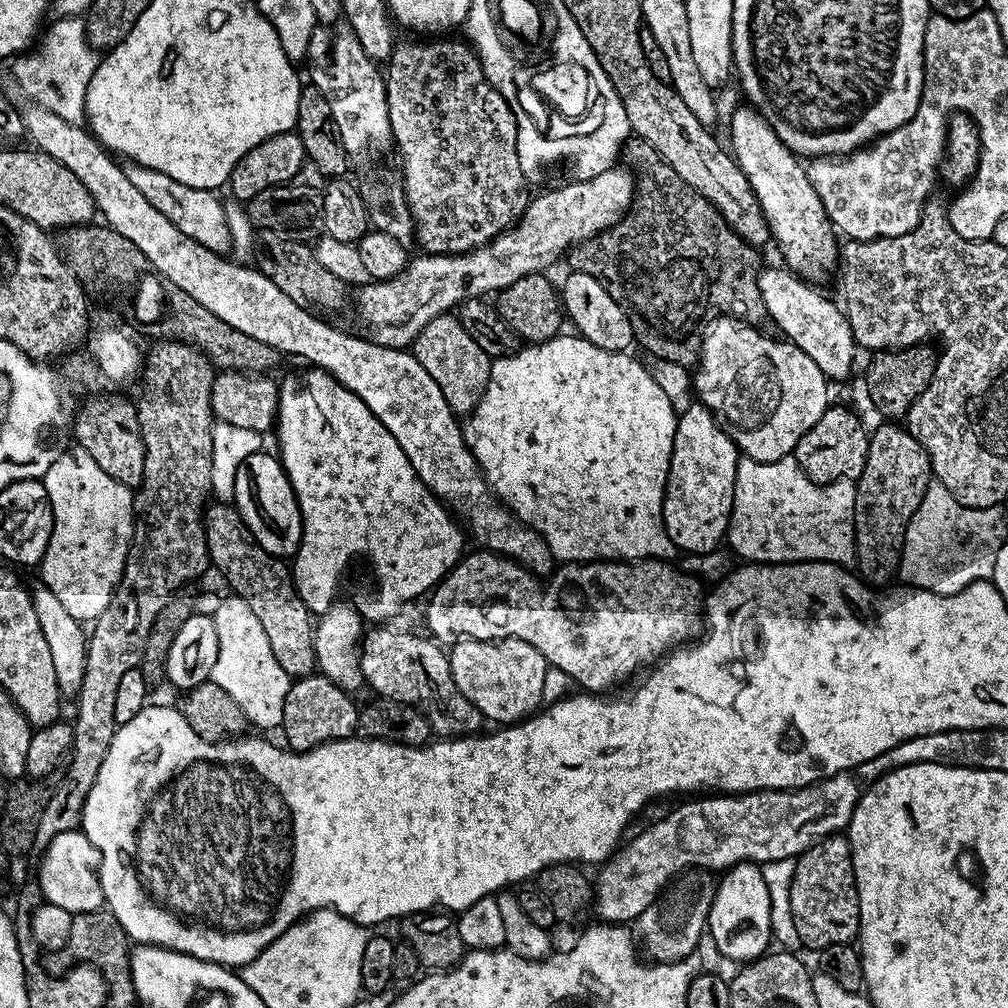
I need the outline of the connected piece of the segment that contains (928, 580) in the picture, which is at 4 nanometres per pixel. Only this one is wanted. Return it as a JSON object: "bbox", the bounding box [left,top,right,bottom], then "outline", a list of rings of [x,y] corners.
{"bbox":[899,482,1006,594],"outline":[[[939,482],[928,485],[926,494],[908,524],[904,539],[904,553],[900,559],[899,579],[905,585],[914,588],[925,588],[934,594],[958,594],[966,586],[976,580],[991,580],[994,574],[994,558],[998,558],[998,546],[1006,538],[1004,532],[1004,516],[999,507],[967,508],[957,502]]]}

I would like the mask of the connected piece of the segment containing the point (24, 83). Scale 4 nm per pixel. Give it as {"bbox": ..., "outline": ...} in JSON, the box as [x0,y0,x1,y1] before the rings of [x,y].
{"bbox":[12,15,102,125],"outline":[[[83,15],[60,16],[46,32],[47,28],[44,38],[42,36],[35,47],[15,57],[12,76],[21,94],[29,96],[29,101],[58,114],[62,122],[83,125],[86,90],[90,78],[94,78],[94,70],[102,61],[101,57],[88,40],[88,26]]]}

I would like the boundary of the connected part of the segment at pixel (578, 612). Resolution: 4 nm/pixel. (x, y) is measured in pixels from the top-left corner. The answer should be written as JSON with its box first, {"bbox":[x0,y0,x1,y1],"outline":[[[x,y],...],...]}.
{"bbox":[424,550,702,694],"outline":[[[487,550],[469,551],[467,555],[461,559],[460,563],[432,589],[427,597],[428,609],[425,610],[424,616],[428,619],[427,631],[441,645],[451,646],[457,640],[487,640],[489,642],[499,642],[501,640],[521,640],[530,646],[534,646],[534,650],[538,650],[538,654],[542,654],[542,658],[547,660],[551,667],[562,670],[566,674],[570,674],[573,685],[581,686],[592,694],[604,694],[609,690],[615,689],[617,686],[623,685],[628,675],[635,668],[640,668],[643,664],[651,665],[653,662],[659,661],[665,655],[666,650],[673,646],[679,645],[681,642],[687,641],[688,635],[692,632],[692,619],[702,612],[702,592],[700,596],[701,581],[694,576],[688,576],[681,572],[679,567],[673,566],[671,563],[662,560],[634,560],[631,562],[621,562],[618,560],[597,560],[595,562],[564,562],[553,571],[548,584],[543,588],[541,581],[532,573],[528,572],[517,564],[515,560],[509,560],[506,556],[499,556],[496,552]]]}

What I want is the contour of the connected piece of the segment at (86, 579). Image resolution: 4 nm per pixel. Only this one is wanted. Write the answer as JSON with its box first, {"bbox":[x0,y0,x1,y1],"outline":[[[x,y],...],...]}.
{"bbox":[38,446,134,622],"outline":[[[79,446],[69,447],[62,453],[58,462],[46,470],[42,483],[48,501],[52,507],[52,533],[46,546],[46,554],[38,565],[38,571],[44,575],[43,587],[54,590],[55,596],[62,601],[64,609],[74,619],[81,622],[94,622],[110,606],[110,598],[116,593],[120,584],[120,575],[124,573],[124,563],[128,557],[128,546],[132,543],[134,531],[134,492],[114,482],[90,454]]]}

